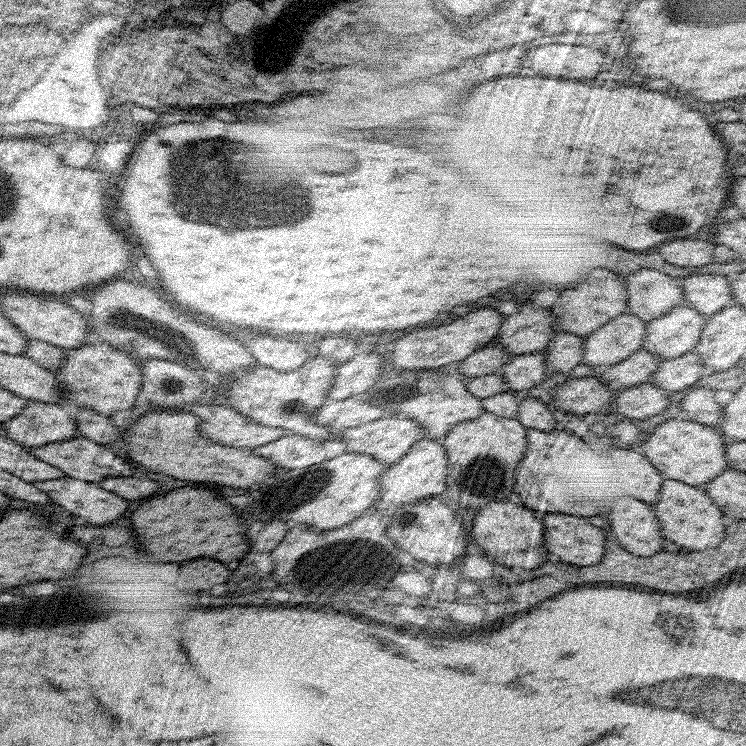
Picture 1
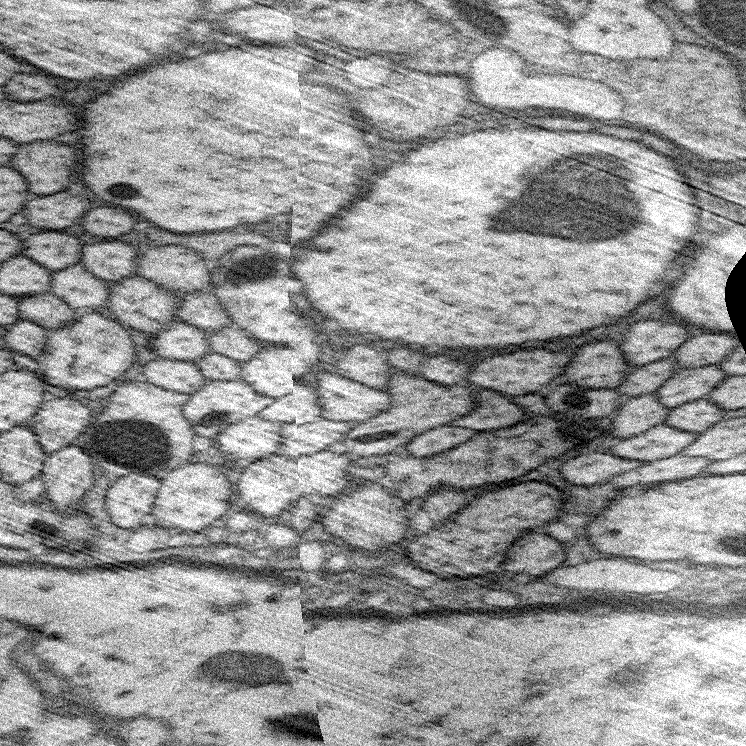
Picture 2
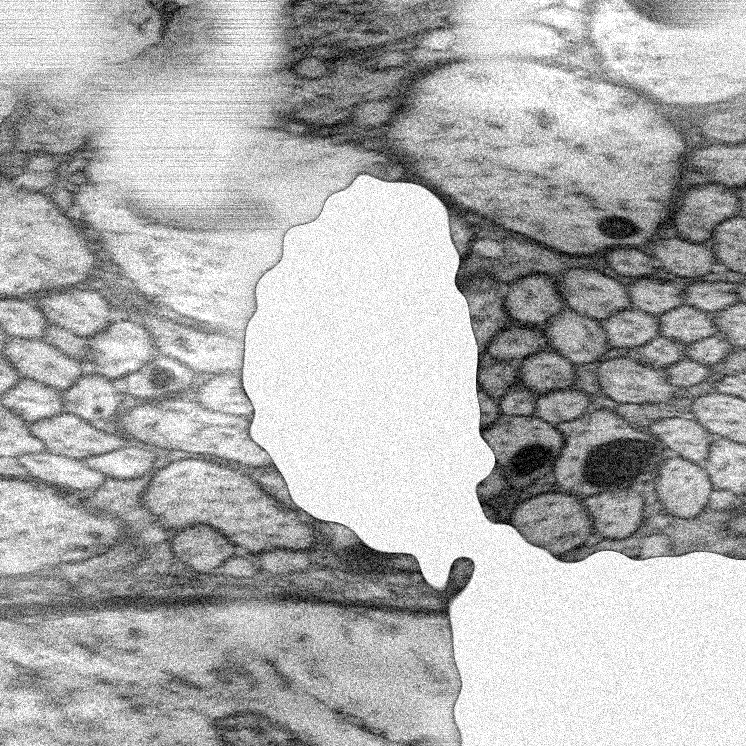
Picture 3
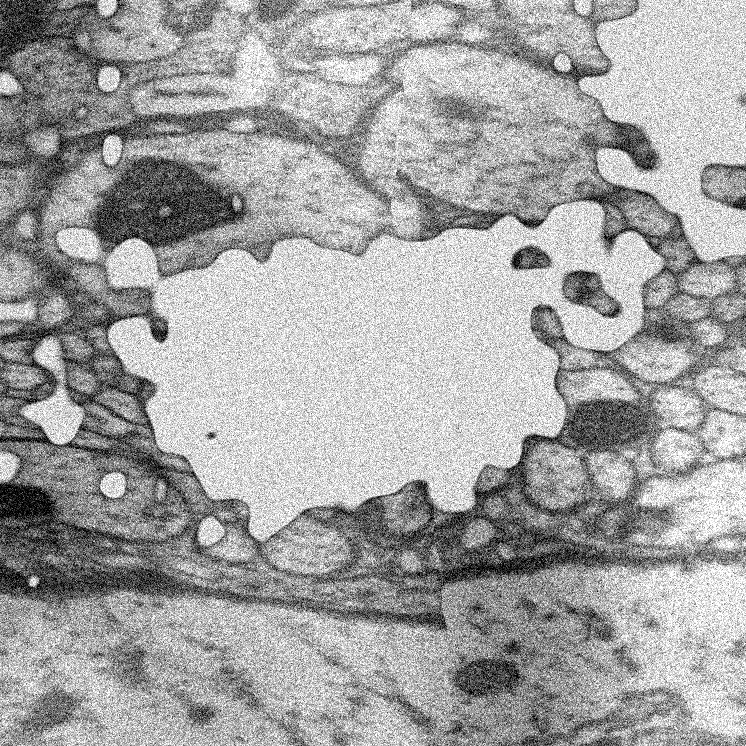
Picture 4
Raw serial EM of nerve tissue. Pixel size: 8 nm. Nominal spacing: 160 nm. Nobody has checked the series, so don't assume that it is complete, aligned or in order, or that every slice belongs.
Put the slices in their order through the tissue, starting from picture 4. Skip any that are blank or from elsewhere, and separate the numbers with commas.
4, 2, 3, 1

